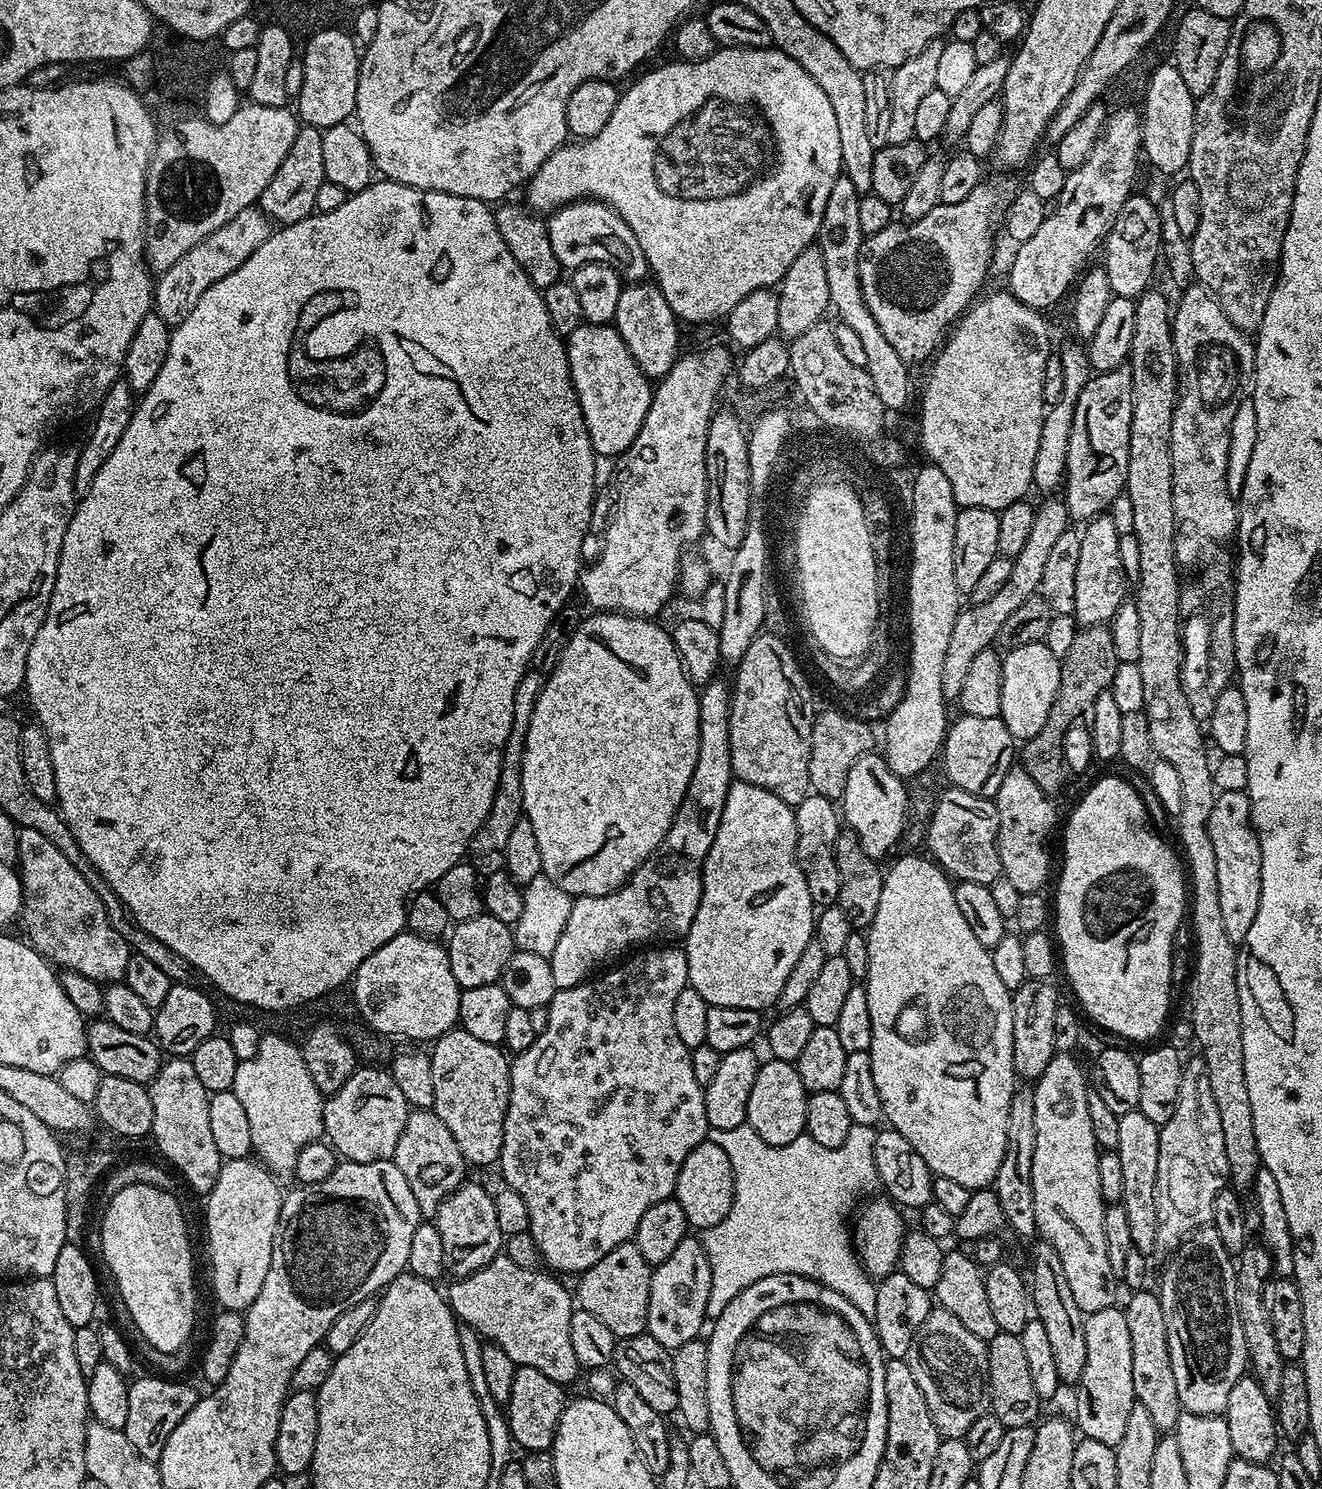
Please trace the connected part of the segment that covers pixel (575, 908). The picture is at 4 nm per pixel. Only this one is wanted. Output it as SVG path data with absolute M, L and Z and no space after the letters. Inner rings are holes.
M712 680L699 689L698 695L698 762L694 774L690 774L690 786L686 786L682 806L678 806L666 838L662 838L650 858L621 888L610 894L573 899L570 918L549 959L557 990L583 984L605 966L641 946L676 942L688 935L702 898L704 859L714 842L714 834L718 834L718 822L722 822L722 810L726 810L726 794L730 794L734 779L730 762L729 681Z

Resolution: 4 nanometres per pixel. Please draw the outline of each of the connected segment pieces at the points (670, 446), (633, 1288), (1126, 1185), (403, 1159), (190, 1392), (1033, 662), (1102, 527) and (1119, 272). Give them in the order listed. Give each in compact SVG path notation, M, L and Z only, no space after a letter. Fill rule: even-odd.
M731 347L728 348L704 348L701 352L696 352L693 356L687 354L681 355L676 361L676 365L670 369L665 376L658 381L652 393L652 401L650 402L650 410L646 414L646 418L642 422L642 430L638 430L638 438L634 438L634 442L622 455L615 457L616 473L612 476L612 505L608 508L608 521L604 524L604 540L605 544L600 548L600 557L597 558L596 564L592 564L583 569L580 573L578 581L579 591L584 591L584 596L593 605L596 610L606 612L622 612L625 616L642 616L645 618L659 617L659 612L668 604L668 599L678 592L678 577L682 565L682 557L684 547L692 544L701 535L705 535L706 529L706 490L708 489L708 479L706 478L706 438L708 437L708 427L710 426L710 418L714 409L717 407L716 395L720 392L720 387L724 384L724 375L728 371L733 371L734 360L732 364Z
M629 1242L622 1246L614 1246L614 1250L610 1250L610 1254L606 1254L606 1258L598 1258L598 1262L594 1262L594 1266L590 1266L585 1272L579 1273L578 1279L580 1280L576 1284L576 1300L578 1308L582 1311L586 1311L589 1314L594 1314L595 1318L603 1323L610 1330L611 1334L615 1338L625 1340L631 1336L637 1336L646 1331L648 1327L648 1311L650 1310L650 1282L652 1281L652 1269L653 1265L646 1262L646 1258L642 1258L641 1252L638 1250L638 1246L635 1242Z
M1139 1110L1119 1116L1114 1129L1116 1160L1120 1163L1119 1203L1124 1205L1126 1218L1133 1224L1151 1221L1156 1214L1156 1183L1158 1182L1158 1142L1161 1125L1150 1122Z
M426 1108L409 1111L406 1126L402 1126L402 1138L398 1138L394 1162L402 1170L424 1218L435 1217L438 1206L466 1180L466 1161L462 1150L458 1150L458 1142L454 1142L454 1134L450 1134L446 1122L436 1112Z
M160 1374L147 1375L133 1379L128 1385L128 1417L122 1431L126 1434L130 1446L134 1446L134 1450L138 1450L142 1458L158 1462L162 1458L162 1450L166 1450L166 1438L170 1438L174 1426L178 1426L178 1422L182 1422L182 1418L190 1414L197 1402L198 1392L190 1385L183 1384L183 1379L165 1378Z
M1043 642L1007 649L1002 656L1002 710L999 717L1013 741L1023 742L1034 738L1050 715L1050 706L1058 694L1060 660L1050 654Z
M1101 514L1087 521L1080 532L1082 550L1078 557L1078 570L1074 577L1074 615L1080 628L1096 624L1107 625L1115 621L1116 613L1125 607L1124 595L1129 595L1130 581L1124 573L1122 554L1118 554L1118 526L1110 514Z
M1133 194L1118 210L1116 221L1107 236L1104 237L1102 267L1110 278L1110 290L1113 296L1122 298L1139 298L1149 291L1152 275L1161 263L1160 243L1162 242L1162 226L1160 225L1159 210L1155 203L1146 197Z

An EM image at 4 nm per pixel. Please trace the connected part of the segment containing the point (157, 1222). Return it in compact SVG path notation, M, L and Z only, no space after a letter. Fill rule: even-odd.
M126 1186L126 1190L118 1190L118 1194L107 1197L108 1209L104 1212L104 1217L100 1220L100 1248L104 1251L104 1260L108 1263L108 1268L112 1271L112 1276L116 1279L115 1291L125 1302L126 1307L130 1310L130 1318L133 1320L134 1326L142 1334L151 1346L157 1347L160 1351L176 1351L180 1347L189 1343L192 1336L192 1328L194 1326L195 1312L198 1303L196 1292L196 1274L194 1267L194 1257L192 1258L192 1244L188 1241L188 1228L184 1225L184 1212L180 1209L178 1201L172 1197L171 1191L163 1188L155 1188L154 1186Z

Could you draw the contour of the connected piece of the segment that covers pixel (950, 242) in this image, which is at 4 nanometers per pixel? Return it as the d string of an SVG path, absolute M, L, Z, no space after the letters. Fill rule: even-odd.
M988 183L974 186L974 191L962 202L939 204L922 218L893 222L886 226L886 230L878 230L878 234L864 237L862 250L858 250L860 293L874 322L878 322L890 346L894 346L904 360L927 361L941 347L946 333L959 321L965 309L977 299L976 291L988 276L988 263L992 260L992 235L996 228L998 232L1009 201L1002 189Z

